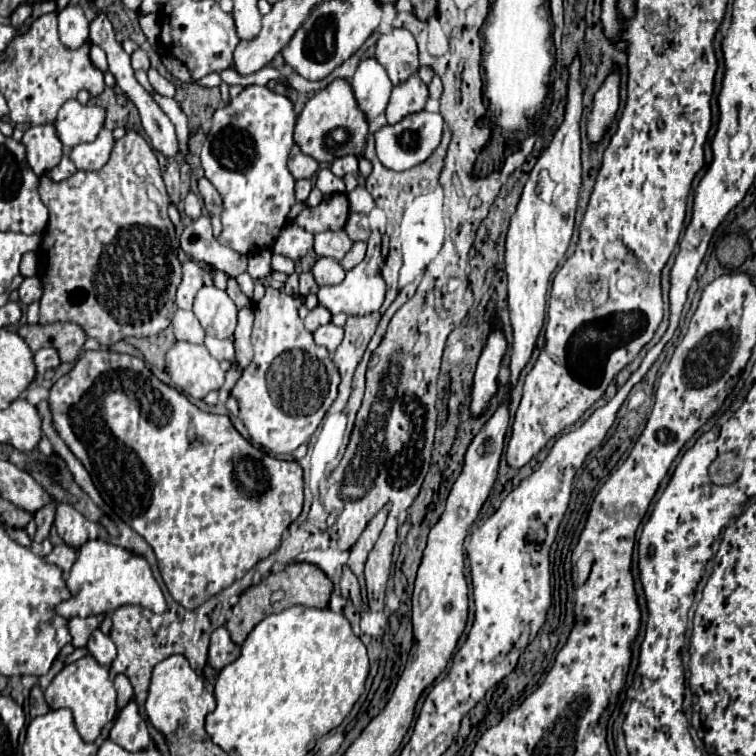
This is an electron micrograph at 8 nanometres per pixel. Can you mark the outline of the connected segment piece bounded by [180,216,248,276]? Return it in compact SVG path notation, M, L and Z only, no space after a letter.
M200 216L184 228L180 236L180 248L198 262L218 266L218 270L226 272L228 276L242 274L248 264L246 256L234 254L234 250L216 242L216 238L212 236L210 216Z

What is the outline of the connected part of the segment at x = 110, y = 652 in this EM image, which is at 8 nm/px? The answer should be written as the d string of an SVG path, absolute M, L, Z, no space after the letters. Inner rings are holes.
M94 630L86 648L90 650L90 654L100 662L100 664L110 664L116 658L116 646L110 640L110 636L106 636L100 630Z

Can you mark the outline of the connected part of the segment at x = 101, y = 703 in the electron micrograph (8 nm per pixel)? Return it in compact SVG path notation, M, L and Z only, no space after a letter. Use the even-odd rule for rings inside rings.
M90 654L74 664L64 666L62 672L56 674L56 678L50 682L44 694L50 708L68 706L72 710L76 730L84 742L94 742L100 736L102 728L116 716L116 690L110 670L106 666L100 666Z

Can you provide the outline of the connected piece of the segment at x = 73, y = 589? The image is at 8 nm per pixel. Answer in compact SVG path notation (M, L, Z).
M90 540L78 550L78 558L68 574L66 588L70 592L70 598L54 608L56 614L66 620L74 616L98 616L126 604L138 604L156 614L162 614L166 610L164 594L152 576L150 564L142 556L136 556L120 546L112 546L102 540Z

